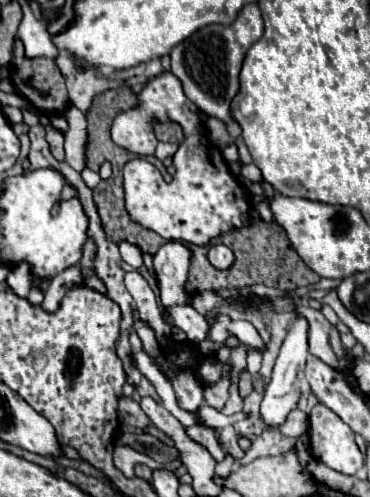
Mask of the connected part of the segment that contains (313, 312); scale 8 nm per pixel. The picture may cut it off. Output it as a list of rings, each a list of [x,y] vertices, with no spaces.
[[[297,305],[297,315],[309,321],[309,353],[319,357],[327,365],[333,365],[335,369],[351,367],[351,361],[345,357],[339,331],[323,317],[321,311],[307,305]]]

